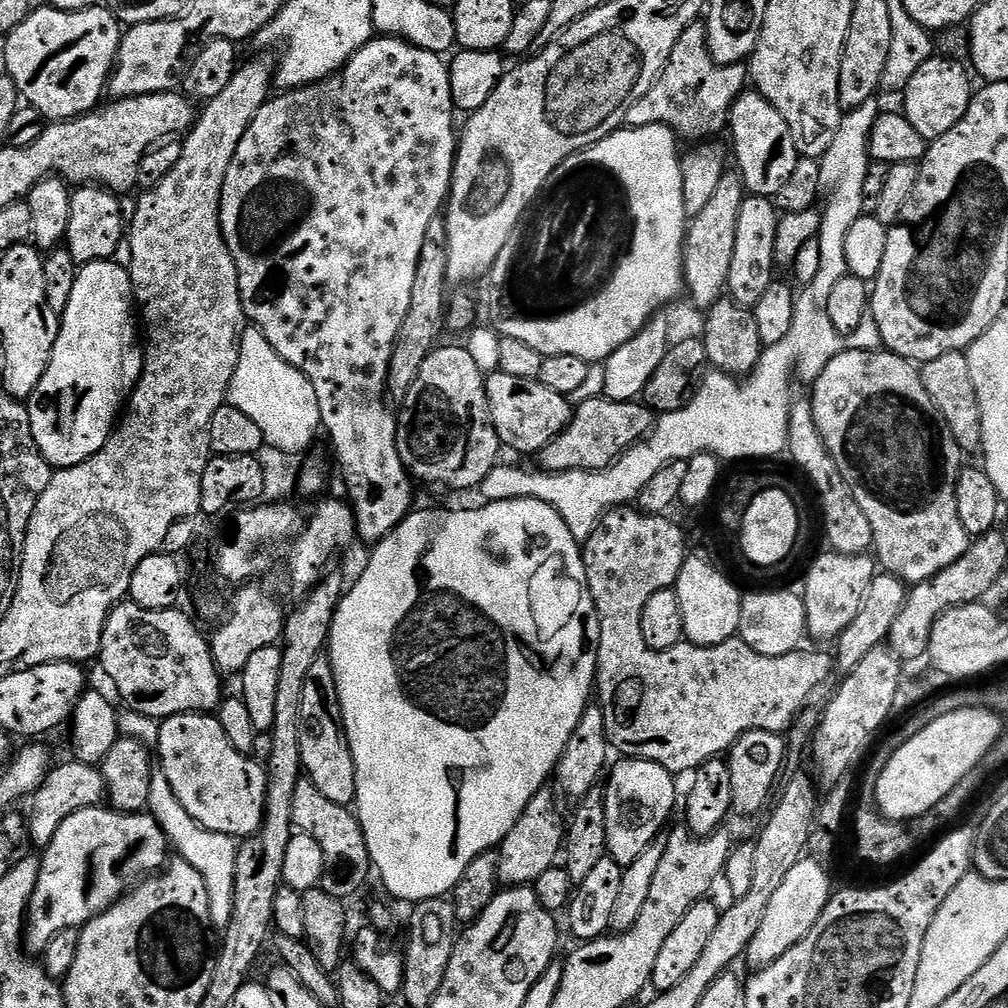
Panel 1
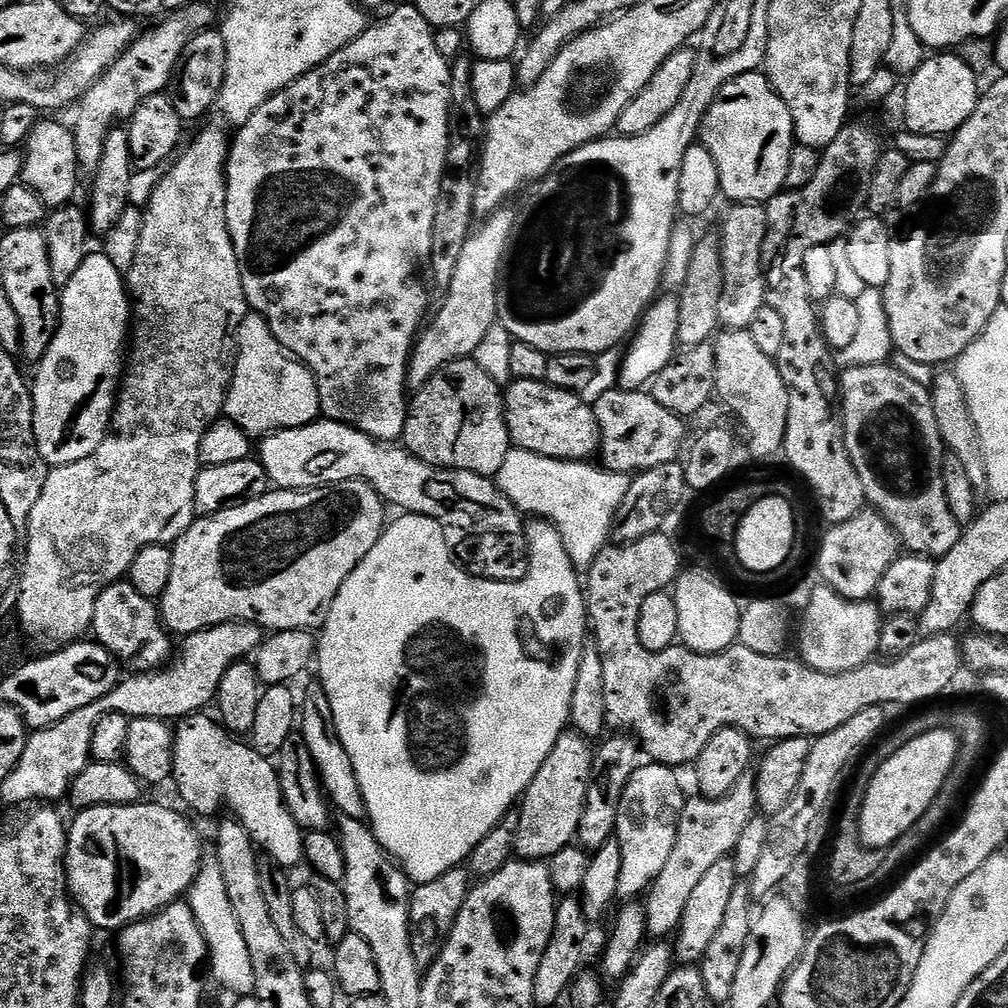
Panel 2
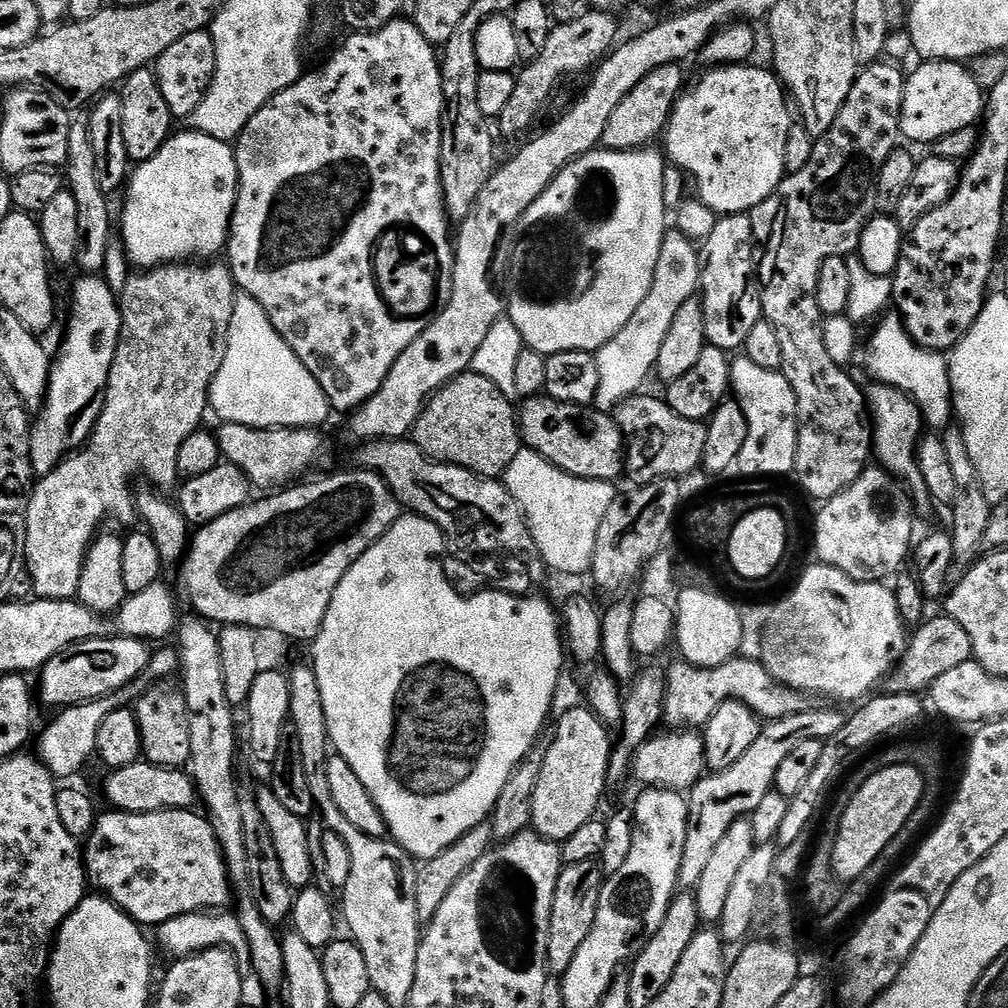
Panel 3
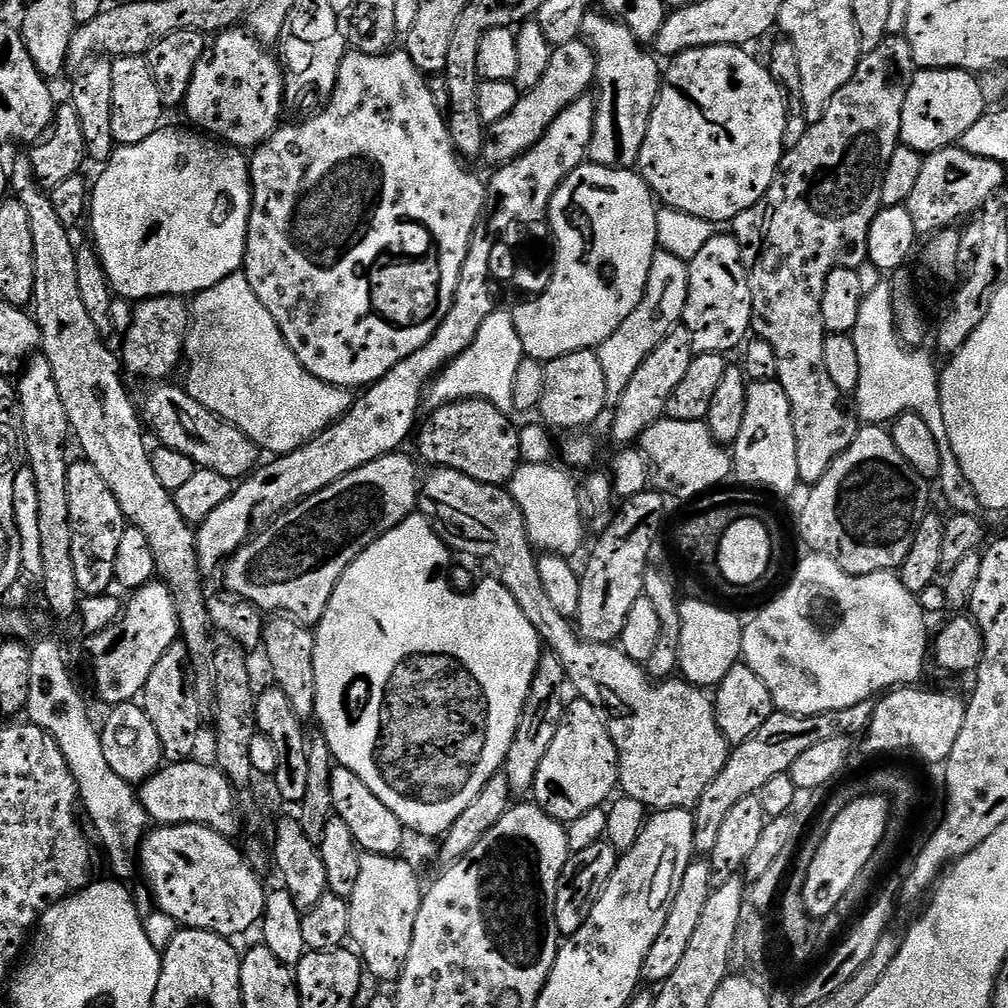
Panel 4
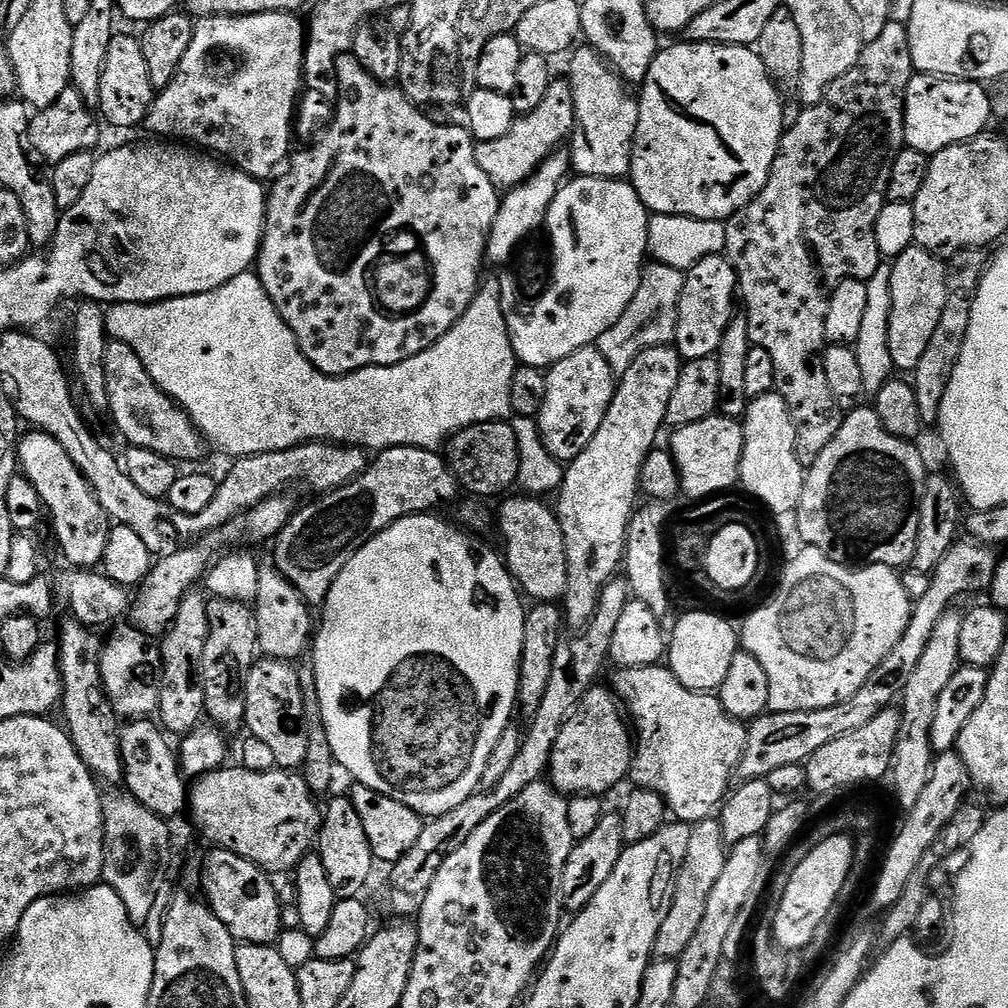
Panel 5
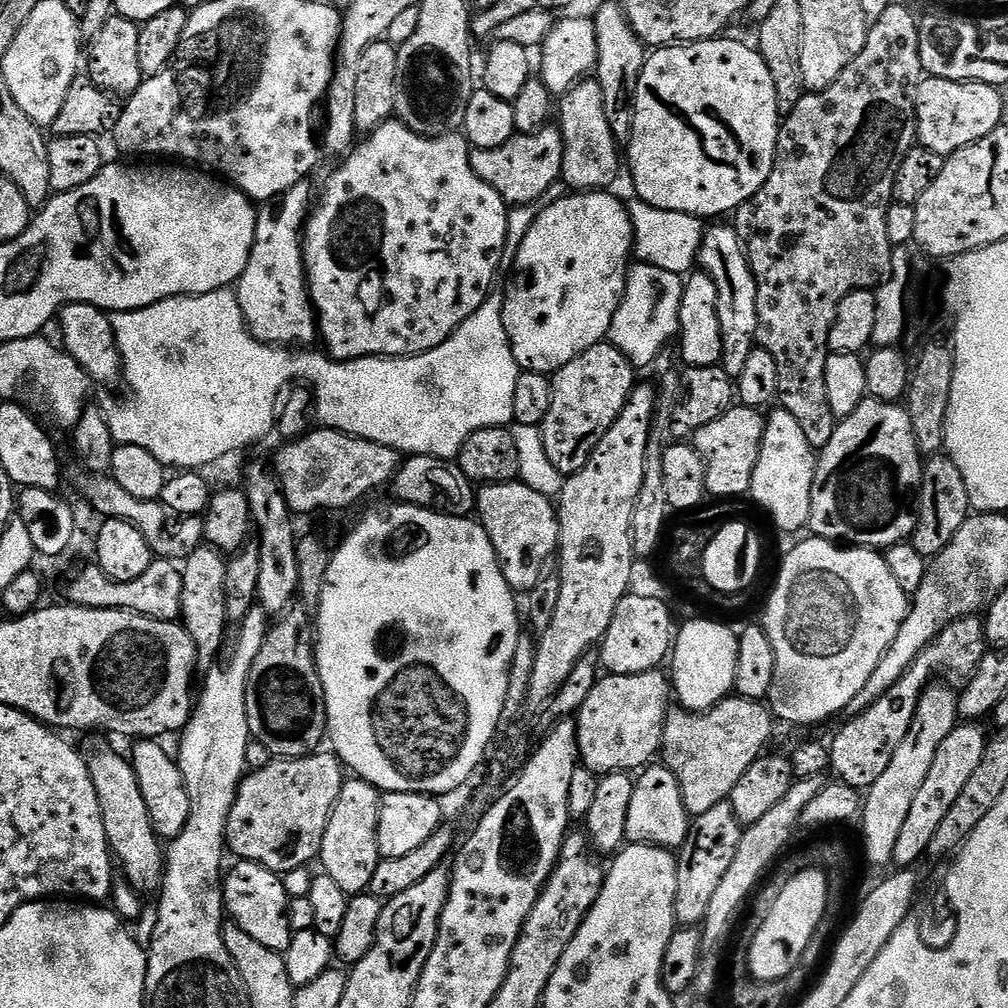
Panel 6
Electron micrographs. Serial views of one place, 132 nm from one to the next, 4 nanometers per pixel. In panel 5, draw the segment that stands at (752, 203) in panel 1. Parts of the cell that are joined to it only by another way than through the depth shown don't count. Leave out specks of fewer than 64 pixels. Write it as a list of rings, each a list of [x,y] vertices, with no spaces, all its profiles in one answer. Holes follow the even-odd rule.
[[[712,255],[702,258],[689,268],[684,277],[682,298],[678,302],[676,338],[674,346],[680,352],[681,361],[687,362],[715,356],[722,346],[722,334],[730,326],[738,312],[738,281],[736,268],[727,255]]]

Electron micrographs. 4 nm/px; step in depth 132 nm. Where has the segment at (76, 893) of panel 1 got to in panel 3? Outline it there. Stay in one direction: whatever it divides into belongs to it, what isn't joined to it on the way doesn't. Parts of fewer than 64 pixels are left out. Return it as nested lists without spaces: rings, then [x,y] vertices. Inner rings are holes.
[[[175,808],[165,812],[122,812],[119,810],[108,810],[108,813],[101,815],[97,819],[93,830],[86,837],[83,845],[84,867],[88,869],[88,878],[93,889],[99,890],[103,895],[112,899],[116,905],[128,915],[131,920],[135,920],[141,926],[159,926],[166,923],[170,918],[178,918],[182,914],[191,912],[202,912],[205,910],[224,910],[229,907],[228,899],[231,901],[234,896],[234,885],[228,878],[228,867],[224,865],[224,855],[218,846],[218,838],[214,838],[214,830],[210,826],[207,815],[199,811],[187,808]]]

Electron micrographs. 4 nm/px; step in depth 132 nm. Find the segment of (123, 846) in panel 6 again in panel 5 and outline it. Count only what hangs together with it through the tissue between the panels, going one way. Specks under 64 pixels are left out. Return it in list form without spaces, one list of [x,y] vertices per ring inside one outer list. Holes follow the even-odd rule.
[[[75,618],[60,628],[58,651],[60,653],[60,677],[62,678],[63,727],[74,742],[82,762],[105,785],[116,786],[124,779],[124,763],[120,757],[121,717],[117,716],[114,706],[104,693],[104,679],[100,673],[100,650],[102,640],[91,628],[85,628]]]

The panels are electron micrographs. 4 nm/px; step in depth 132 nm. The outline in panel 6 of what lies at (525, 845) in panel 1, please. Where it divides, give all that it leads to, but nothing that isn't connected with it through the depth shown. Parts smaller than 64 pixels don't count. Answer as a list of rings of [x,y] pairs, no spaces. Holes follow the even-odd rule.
[[[663,671],[629,676],[604,674],[576,713],[580,764],[597,774],[643,769],[657,759],[664,743],[664,721],[670,705],[670,680]]]

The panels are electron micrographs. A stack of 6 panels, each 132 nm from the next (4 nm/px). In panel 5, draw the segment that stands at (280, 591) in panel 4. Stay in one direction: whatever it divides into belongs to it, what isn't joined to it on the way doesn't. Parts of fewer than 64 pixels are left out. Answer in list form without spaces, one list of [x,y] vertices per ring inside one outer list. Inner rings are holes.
[[[385,448],[380,456],[369,463],[368,468],[358,478],[354,478],[346,486],[336,488],[333,492],[323,493],[313,504],[308,504],[293,512],[290,522],[275,537],[276,560],[274,567],[287,578],[302,594],[309,605],[323,605],[328,591],[334,586],[338,574],[354,558],[354,554],[366,542],[370,542],[382,530],[386,530],[394,522],[407,516],[423,516],[436,510],[439,504],[448,504],[458,493],[458,481],[448,461],[439,451],[430,448]]]

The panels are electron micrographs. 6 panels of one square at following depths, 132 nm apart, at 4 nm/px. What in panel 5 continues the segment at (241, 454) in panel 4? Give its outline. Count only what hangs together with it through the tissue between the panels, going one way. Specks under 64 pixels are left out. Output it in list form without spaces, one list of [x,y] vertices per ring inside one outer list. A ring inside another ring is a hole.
[[[112,340],[106,350],[106,394],[108,395],[108,412],[116,423],[116,428],[128,439],[134,448],[154,450],[168,460],[200,460],[204,456],[206,441],[196,428],[187,412],[160,389],[150,378],[146,366],[138,354],[121,340]]]

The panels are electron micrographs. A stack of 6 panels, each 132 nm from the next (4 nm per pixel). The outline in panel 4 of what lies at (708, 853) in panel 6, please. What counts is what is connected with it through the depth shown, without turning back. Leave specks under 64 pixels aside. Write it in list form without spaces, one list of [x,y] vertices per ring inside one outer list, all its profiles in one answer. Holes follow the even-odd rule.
[[[704,858],[693,859],[692,863],[686,866],[686,874],[682,874],[680,885],[676,888],[672,905],[666,914],[666,926],[662,926],[658,938],[654,938],[654,946],[650,946],[646,954],[646,962],[642,962],[640,979],[645,985],[659,986],[666,982],[666,978],[670,978],[670,974],[674,974],[674,969],[680,965],[686,949],[690,947],[713,887],[711,863]]]

